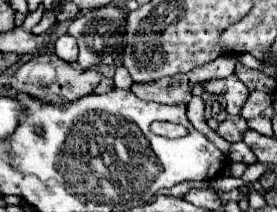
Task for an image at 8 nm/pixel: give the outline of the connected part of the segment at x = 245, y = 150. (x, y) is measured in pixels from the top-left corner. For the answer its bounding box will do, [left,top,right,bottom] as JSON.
[227,141,257,165]

